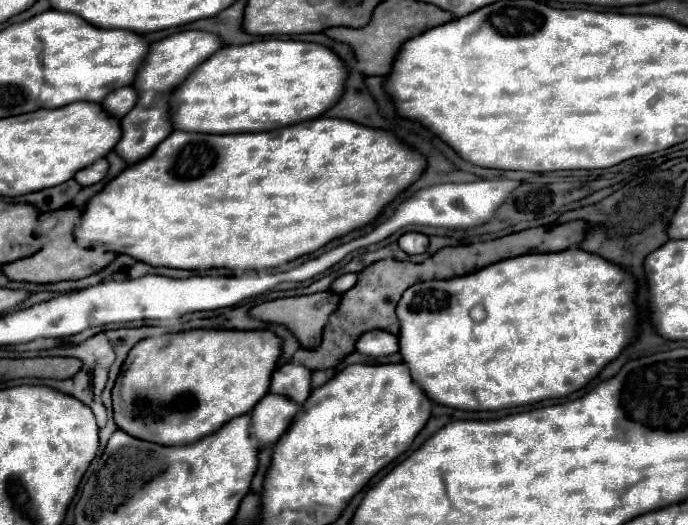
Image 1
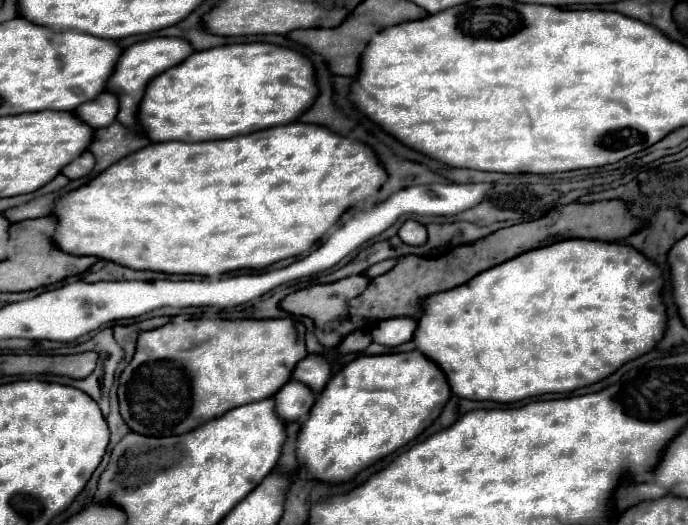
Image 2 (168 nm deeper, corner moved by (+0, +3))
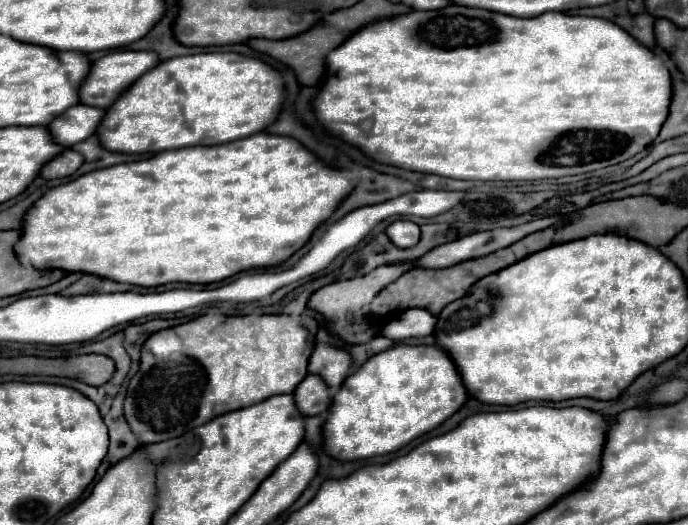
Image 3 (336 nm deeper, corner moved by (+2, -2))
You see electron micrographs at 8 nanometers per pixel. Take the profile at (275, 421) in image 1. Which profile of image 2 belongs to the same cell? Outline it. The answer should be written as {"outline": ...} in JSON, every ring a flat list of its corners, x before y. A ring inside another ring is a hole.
{"outline":[[300,381,286,383,274,397,276,397,276,411,286,421,296,421,302,417,306,419,316,401,314,391]]}

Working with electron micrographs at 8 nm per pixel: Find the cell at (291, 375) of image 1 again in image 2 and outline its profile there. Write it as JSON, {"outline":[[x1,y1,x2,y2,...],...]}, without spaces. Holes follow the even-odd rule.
{"outline":[[310,353,306,359,302,359,296,369,292,379,302,381,304,385,308,385,310,389,314,389,314,393,320,393,324,389,324,385,328,383,332,375,332,365,326,357]]}

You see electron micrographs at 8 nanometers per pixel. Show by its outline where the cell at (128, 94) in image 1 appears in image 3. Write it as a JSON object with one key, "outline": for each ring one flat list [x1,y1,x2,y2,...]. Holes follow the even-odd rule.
{"outline":[[78,104,66,110,66,114,58,116,48,128,54,134,54,142,70,148,86,138,90,138,100,126,106,110,98,110,96,106]]}

